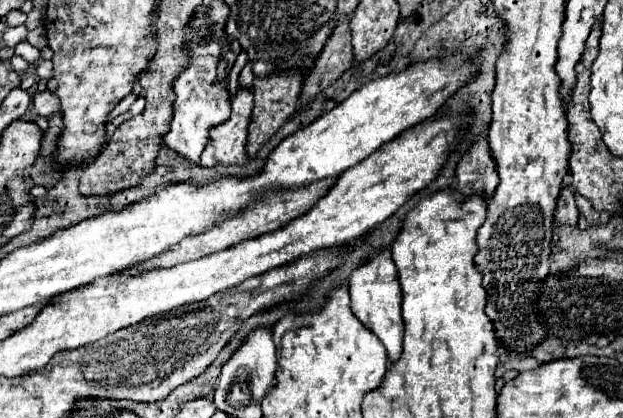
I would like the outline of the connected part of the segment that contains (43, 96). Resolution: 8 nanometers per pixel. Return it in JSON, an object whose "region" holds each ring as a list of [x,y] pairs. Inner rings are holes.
{"region":[[[48,89],[34,93],[32,105],[34,105],[34,113],[44,115],[44,117],[50,117],[56,109],[60,109],[60,101],[54,95],[50,95]]]}

